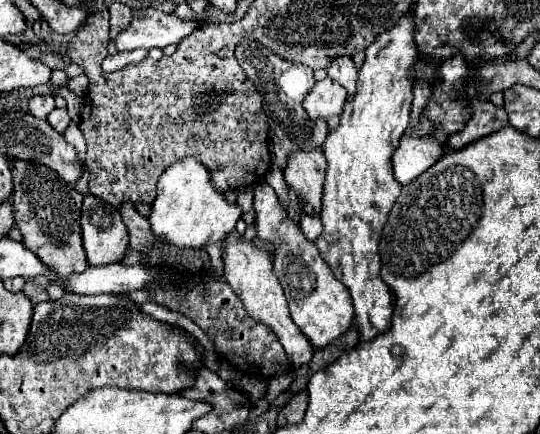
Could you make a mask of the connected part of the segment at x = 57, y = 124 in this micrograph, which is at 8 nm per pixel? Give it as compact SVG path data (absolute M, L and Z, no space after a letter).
M54 109L54 111L46 117L46 121L48 121L58 133L64 133L64 129L66 129L68 123L70 123L70 117L68 117L66 109Z

